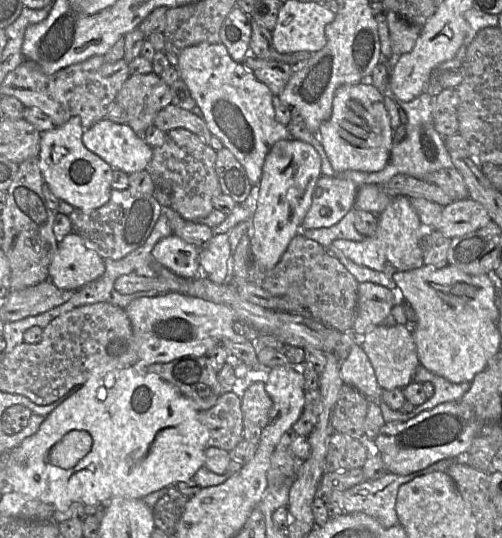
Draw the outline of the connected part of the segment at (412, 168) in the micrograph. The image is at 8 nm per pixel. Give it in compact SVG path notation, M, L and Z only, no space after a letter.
M390 87L384 93L400 106L408 118L406 136L396 144L393 144L390 159L387 165L378 172L344 171L337 174L336 178L353 181L358 187L368 184L384 185L395 175L404 174L417 179L424 179L424 176L444 169L453 168L449 151L447 150L444 138L436 131L433 121L433 96L423 92L409 102L403 102L394 96Z

